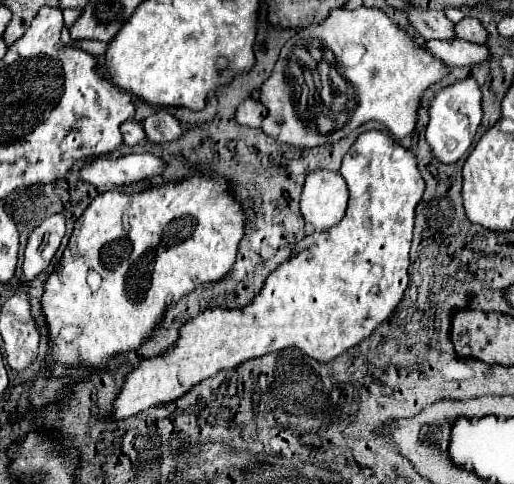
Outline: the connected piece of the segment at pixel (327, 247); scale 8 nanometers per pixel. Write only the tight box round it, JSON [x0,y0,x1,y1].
[109,129,425,419]

